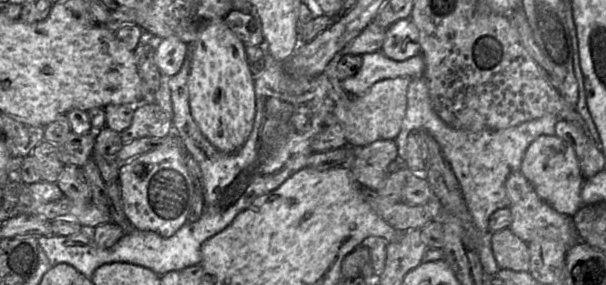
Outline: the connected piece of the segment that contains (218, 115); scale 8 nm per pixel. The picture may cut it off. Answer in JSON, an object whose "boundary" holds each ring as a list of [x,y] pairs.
{"boundary":[[[224,19],[202,25],[192,47],[188,93],[191,114],[202,134],[224,153],[237,151],[247,140],[255,116],[254,75],[245,53],[245,43],[227,26]]]}

